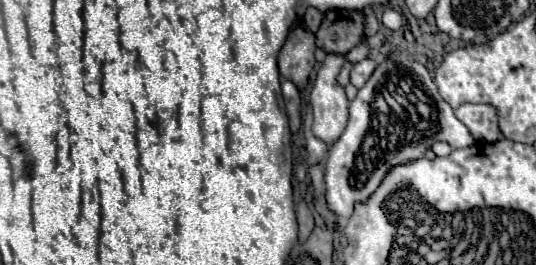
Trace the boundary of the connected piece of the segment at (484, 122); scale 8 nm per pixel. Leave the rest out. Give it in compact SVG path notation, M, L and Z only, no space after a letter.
M462 104L454 114L468 126L476 142L496 142L502 138L498 114L492 104Z

